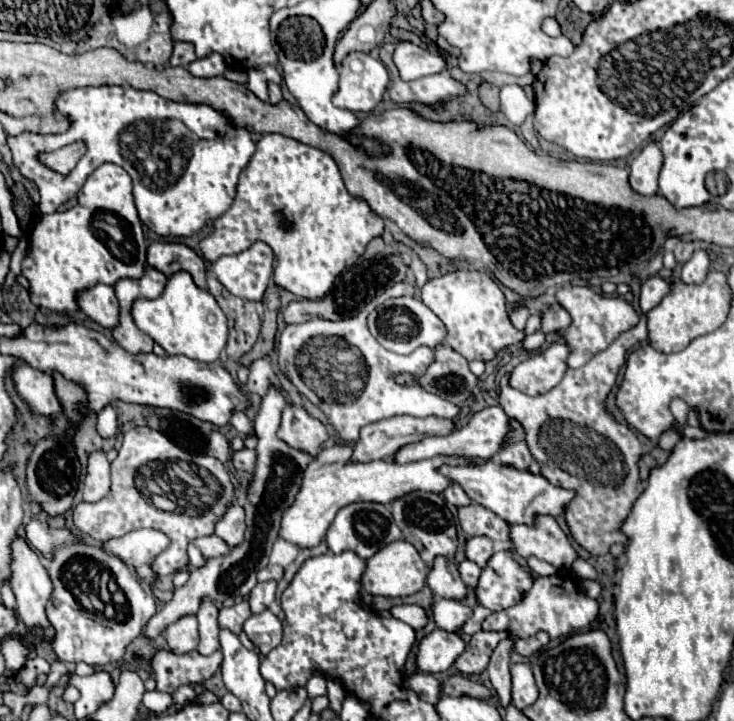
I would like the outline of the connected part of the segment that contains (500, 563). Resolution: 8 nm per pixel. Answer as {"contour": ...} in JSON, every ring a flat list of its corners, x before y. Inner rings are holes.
{"contour":[[510,550,496,552,482,570,476,596,478,602,492,612,518,604,530,590,534,576,522,568]]}

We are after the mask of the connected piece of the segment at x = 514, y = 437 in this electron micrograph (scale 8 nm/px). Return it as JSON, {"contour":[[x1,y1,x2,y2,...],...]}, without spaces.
{"contour":[[510,420,514,432,510,432,508,436,508,444,502,448,502,452,498,454,498,462,502,466,514,466,516,470,528,470,530,462,532,462,532,454,526,446,526,440,524,440,524,430,518,422]]}

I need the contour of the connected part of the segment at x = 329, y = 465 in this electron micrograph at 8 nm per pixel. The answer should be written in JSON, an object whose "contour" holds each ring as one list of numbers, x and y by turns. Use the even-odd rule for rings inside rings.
{"contour":[[336,444,322,450,310,466,306,466,302,474,302,486,292,502,290,508,282,512,280,532,278,536,300,546,300,548,314,548,318,546,330,522,338,514,342,506,352,502,380,502,390,504,394,498,402,498,402,494,410,494,414,490,442,494,452,482,438,472,442,464,472,464,468,458,428,458,408,464,398,464,392,458,384,458,378,462,350,462,352,446,350,444]]}

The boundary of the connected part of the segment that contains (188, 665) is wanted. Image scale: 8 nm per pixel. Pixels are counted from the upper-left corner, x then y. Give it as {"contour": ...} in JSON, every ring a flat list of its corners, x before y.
{"contour":[[160,650,152,660,156,690,174,692,182,684,200,684,204,680,210,680,220,664,220,652,214,652,212,656,202,656,194,650,178,656,170,650]]}

